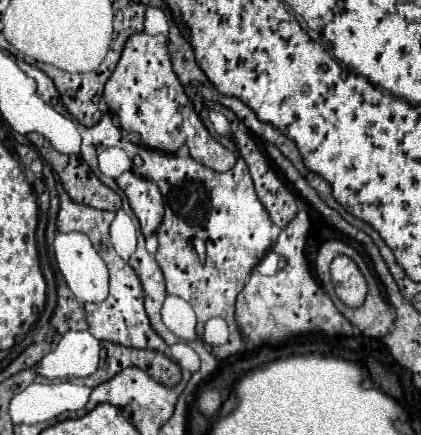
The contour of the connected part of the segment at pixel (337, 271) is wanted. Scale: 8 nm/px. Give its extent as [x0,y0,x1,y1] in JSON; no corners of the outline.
[331,256,367,308]

